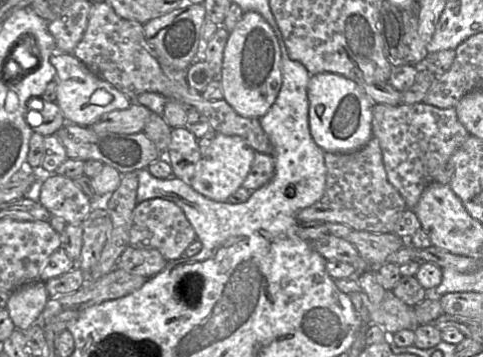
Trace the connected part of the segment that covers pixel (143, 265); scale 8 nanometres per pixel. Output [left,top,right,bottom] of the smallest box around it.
[117,246,169,279]

